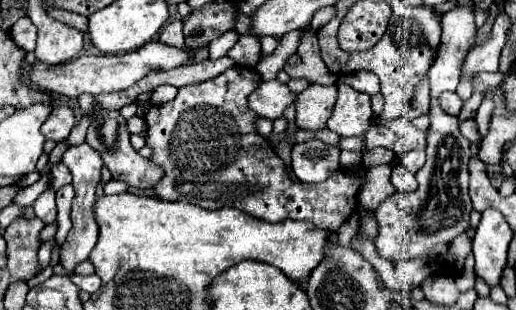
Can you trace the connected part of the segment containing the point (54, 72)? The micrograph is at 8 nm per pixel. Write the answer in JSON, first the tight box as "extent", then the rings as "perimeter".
{"extent":[29,42,191,98],"perimeter":[[[149,42],[131,54],[117,54],[117,56],[103,56],[103,54],[85,54],[75,60],[63,64],[45,64],[33,62],[29,70],[31,82],[47,92],[63,94],[67,98],[75,98],[81,94],[101,94],[101,92],[117,92],[133,86],[139,78],[147,76],[153,70],[171,70],[191,60],[191,54],[185,50],[171,50],[171,46],[163,46],[161,42]]]}

